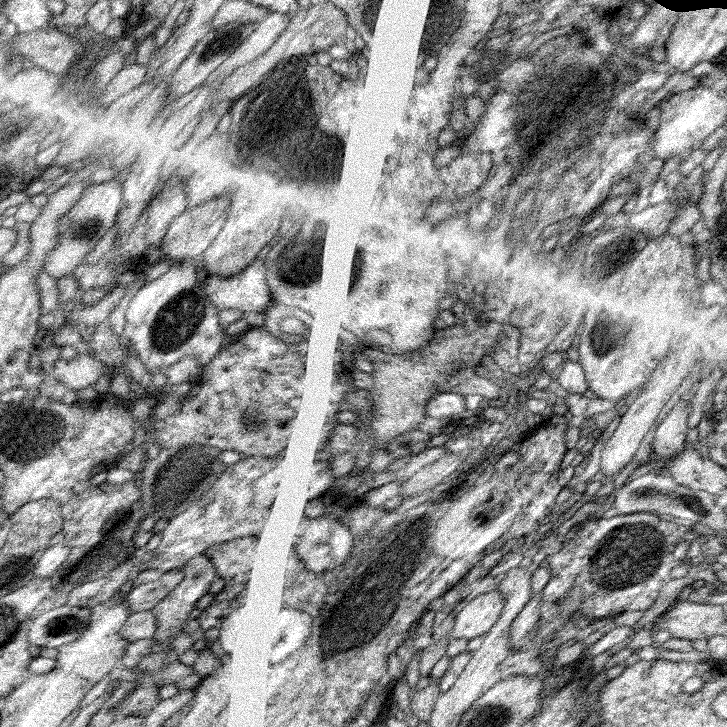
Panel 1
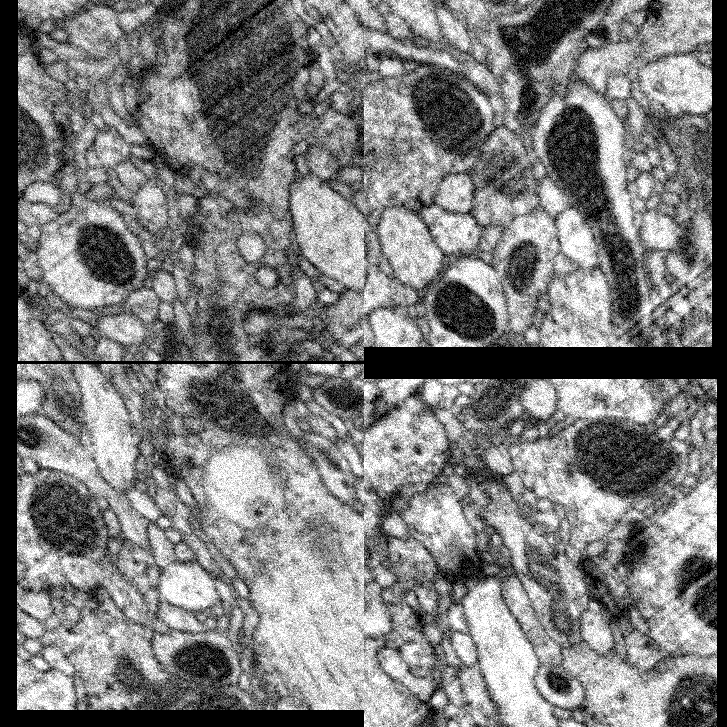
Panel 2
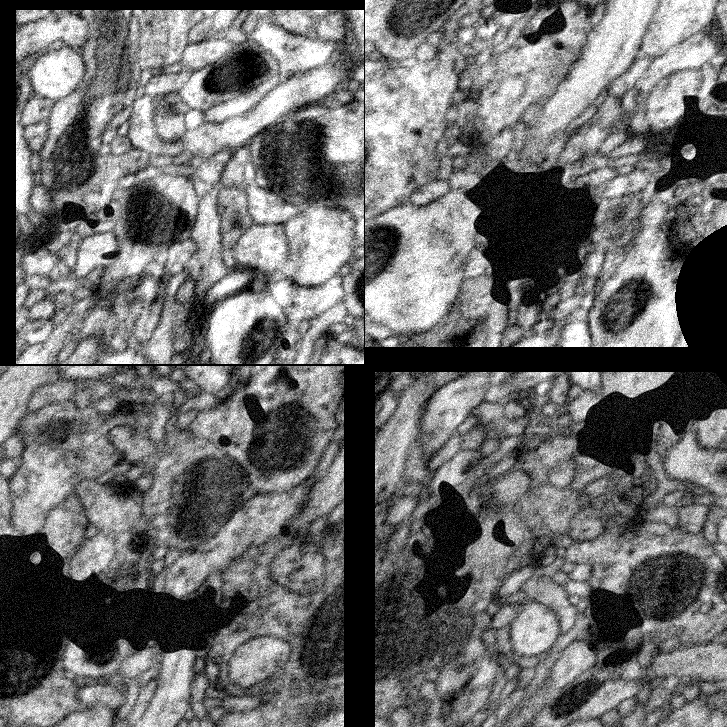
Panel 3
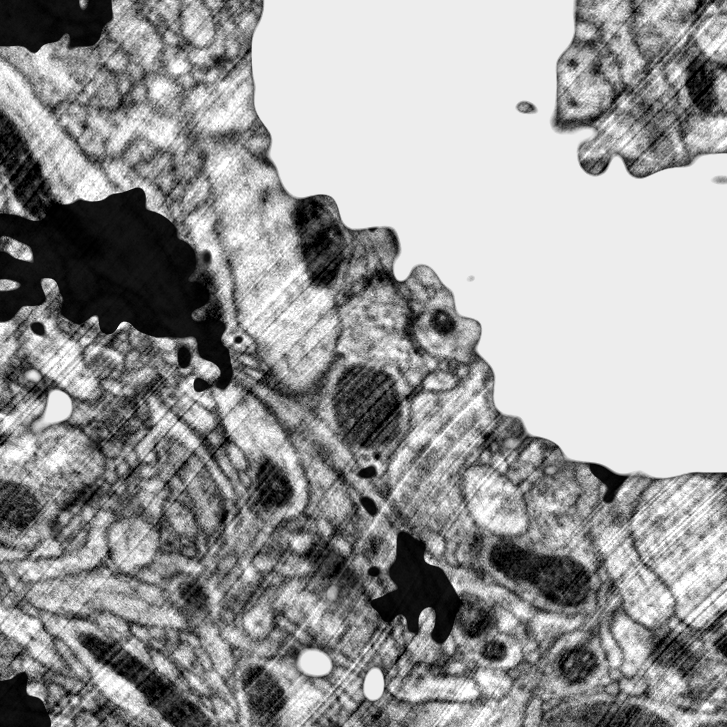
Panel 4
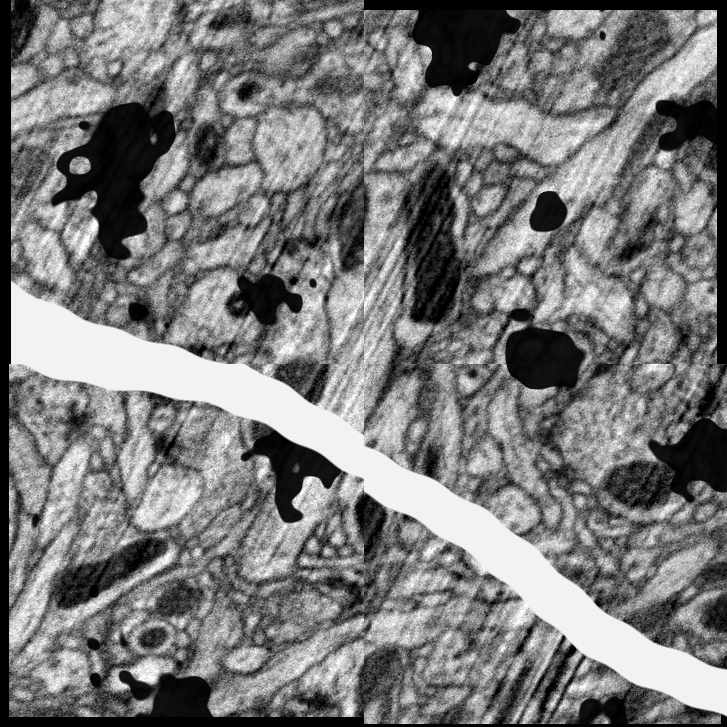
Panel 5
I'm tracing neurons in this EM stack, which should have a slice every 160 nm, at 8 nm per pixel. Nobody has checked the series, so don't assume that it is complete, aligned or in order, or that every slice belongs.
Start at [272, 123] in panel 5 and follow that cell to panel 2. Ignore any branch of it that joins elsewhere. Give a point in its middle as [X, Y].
[403, 236]

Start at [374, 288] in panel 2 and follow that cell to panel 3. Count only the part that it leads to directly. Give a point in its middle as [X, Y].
[299, 303]

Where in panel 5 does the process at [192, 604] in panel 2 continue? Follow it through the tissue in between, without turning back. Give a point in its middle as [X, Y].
[508, 513]

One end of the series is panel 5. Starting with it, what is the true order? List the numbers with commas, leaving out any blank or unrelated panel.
5, 4, 3, 1, 2

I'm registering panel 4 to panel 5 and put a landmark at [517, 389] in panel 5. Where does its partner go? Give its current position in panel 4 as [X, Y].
[128, 409]

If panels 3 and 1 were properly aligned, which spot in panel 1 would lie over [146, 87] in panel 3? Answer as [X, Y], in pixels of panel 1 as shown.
[122, 90]

